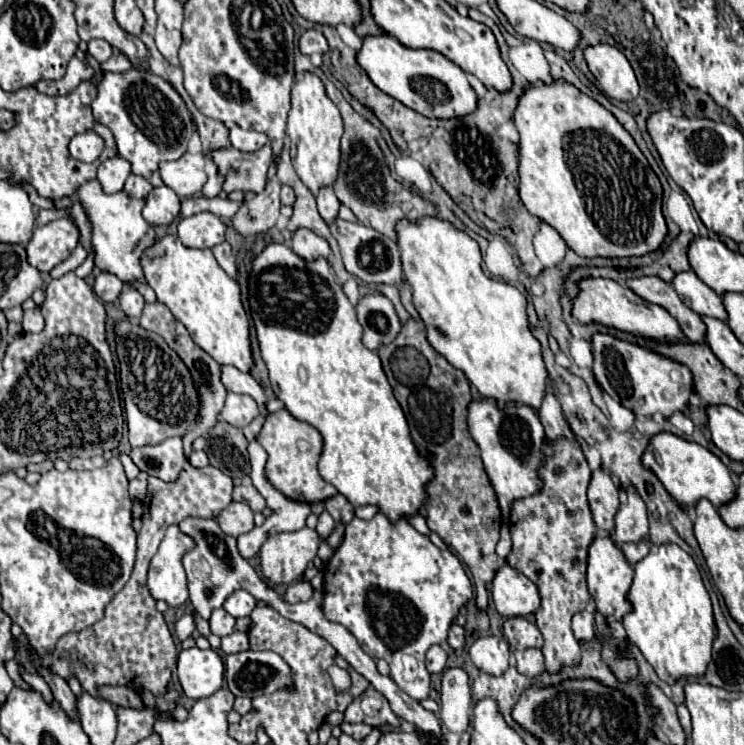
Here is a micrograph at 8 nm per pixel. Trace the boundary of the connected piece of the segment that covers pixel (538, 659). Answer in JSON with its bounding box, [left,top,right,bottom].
[513,648,545,678]

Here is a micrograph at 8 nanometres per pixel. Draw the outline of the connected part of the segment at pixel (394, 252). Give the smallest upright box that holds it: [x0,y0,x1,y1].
[331,218,403,286]

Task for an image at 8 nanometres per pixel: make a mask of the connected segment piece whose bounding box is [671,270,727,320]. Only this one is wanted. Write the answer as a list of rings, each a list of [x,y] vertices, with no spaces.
[[[693,270],[675,274],[671,284],[675,286],[677,294],[681,294],[679,298],[693,312],[697,312],[701,316],[713,316],[713,318],[719,318],[719,320],[727,318],[727,312],[723,308],[721,296],[717,296],[715,290],[711,290],[705,282],[701,282]]]

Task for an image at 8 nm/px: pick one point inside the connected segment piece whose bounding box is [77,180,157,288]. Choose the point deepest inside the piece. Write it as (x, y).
(120, 234)

